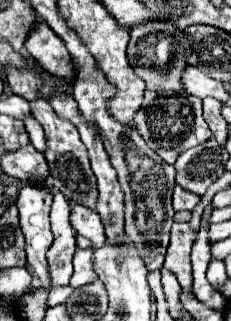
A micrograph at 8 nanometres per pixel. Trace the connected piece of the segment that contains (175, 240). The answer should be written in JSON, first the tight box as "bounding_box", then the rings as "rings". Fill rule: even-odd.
{"bounding_box":[164,224,196,288],"rings":[[[172,224],[172,234],[170,234],[170,246],[166,252],[166,262],[164,268],[170,270],[180,286],[190,288],[192,286],[192,268],[190,268],[190,248],[192,242],[196,240],[196,232],[188,224]]]}

